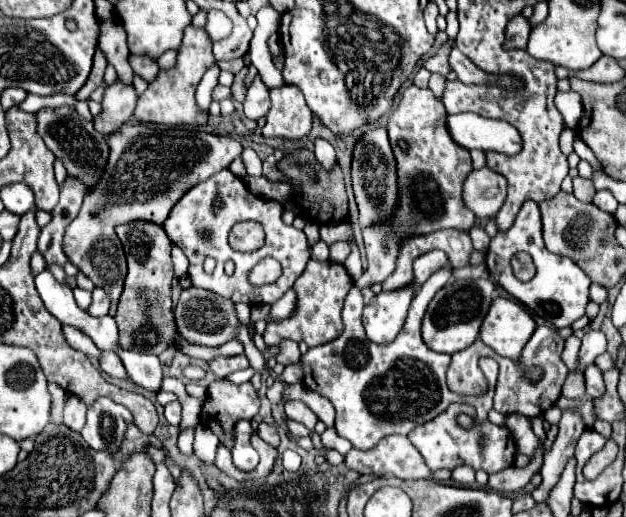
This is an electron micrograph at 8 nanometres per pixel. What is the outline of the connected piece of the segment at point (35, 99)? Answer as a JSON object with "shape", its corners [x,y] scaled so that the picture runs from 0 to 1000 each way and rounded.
{"shape":[[[46,182],[40,190],[37,201],[30,201],[34,213],[43,213],[43,217],[59,217],[62,209],[72,209],[72,205],[104,205],[104,201],[120,201],[120,190],[117,186],[56,186],[56,182]]]}

